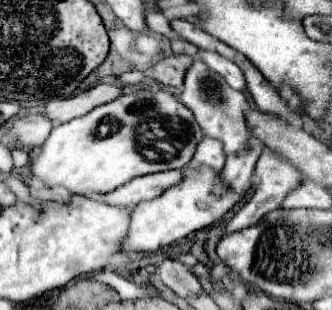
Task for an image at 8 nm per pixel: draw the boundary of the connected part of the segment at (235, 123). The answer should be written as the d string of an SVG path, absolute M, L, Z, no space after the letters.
M194 61L192 67L186 73L184 79L184 91L180 95L180 101L194 113L196 123L202 129L202 135L214 137L224 143L224 153L234 155L240 153L248 147L252 139L252 131L244 119L244 105L246 105L246 95L242 91L236 91L224 83L220 75L216 75L210 67L206 67L200 61Z

